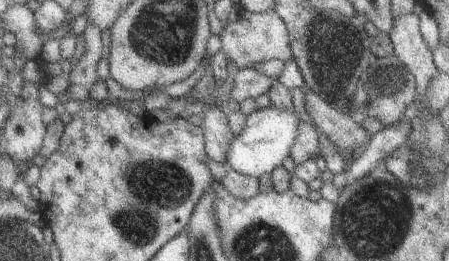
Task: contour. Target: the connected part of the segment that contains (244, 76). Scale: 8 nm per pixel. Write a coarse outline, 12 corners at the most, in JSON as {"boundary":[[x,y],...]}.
{"boundary":[[239,69],[229,94],[237,103],[267,92],[271,77]]}

